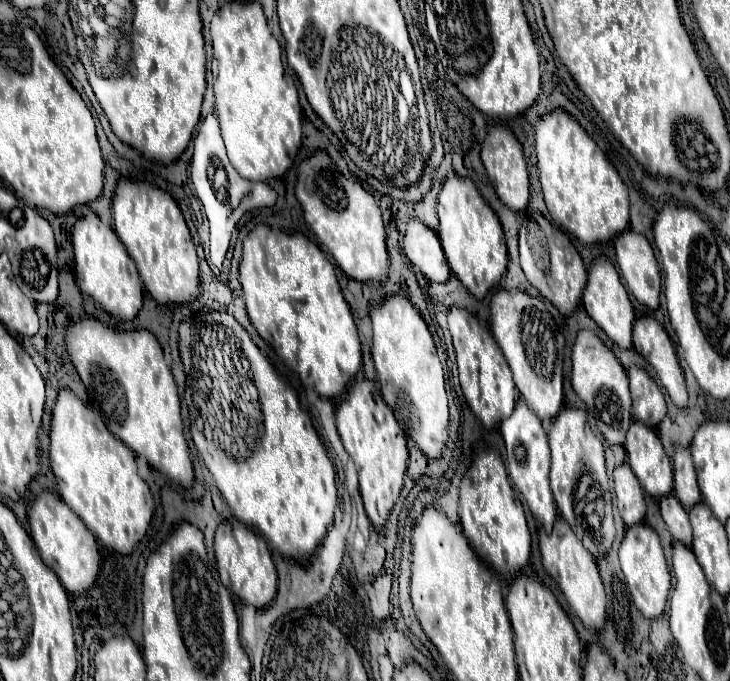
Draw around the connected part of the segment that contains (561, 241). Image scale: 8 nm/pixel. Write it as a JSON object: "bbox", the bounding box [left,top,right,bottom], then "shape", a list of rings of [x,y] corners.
{"bbox":[518,213,586,315],"shape":[[[530,213],[526,221],[520,225],[518,247],[520,265],[526,279],[542,293],[542,297],[546,297],[560,311],[560,315],[572,315],[586,287],[586,269],[570,239],[550,221],[546,221],[540,213]]]}

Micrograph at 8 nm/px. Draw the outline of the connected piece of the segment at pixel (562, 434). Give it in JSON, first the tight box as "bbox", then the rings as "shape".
{"bbox":[548,407,616,565],"shape":[[[562,407],[558,417],[552,421],[548,441],[552,451],[550,487],[558,513],[566,519],[566,523],[570,523],[570,529],[600,565],[606,559],[616,535],[612,497],[604,467],[604,447],[588,425],[588,413],[574,407]]]}

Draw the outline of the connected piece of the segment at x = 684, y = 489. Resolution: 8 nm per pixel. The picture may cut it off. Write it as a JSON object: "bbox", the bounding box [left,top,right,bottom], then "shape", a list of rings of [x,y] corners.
{"bbox":[672,447,702,509],"shape":[[[676,447],[672,463],[674,463],[674,495],[684,507],[690,509],[694,507],[694,503],[702,501],[690,451],[684,447]]]}

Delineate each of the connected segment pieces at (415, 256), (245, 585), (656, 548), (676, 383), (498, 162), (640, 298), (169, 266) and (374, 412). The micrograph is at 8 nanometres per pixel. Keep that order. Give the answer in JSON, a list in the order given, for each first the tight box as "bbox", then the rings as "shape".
[{"bbox":[404,219,450,283],"shape":[[[418,219],[408,223],[404,237],[404,251],[408,261],[432,283],[446,283],[450,279],[450,267],[446,263],[440,239],[434,231],[424,227]]]},{"bbox":[214,519,278,609],"shape":[[[228,519],[218,525],[216,537],[214,537],[214,555],[218,565],[218,575],[222,583],[246,605],[252,605],[256,609],[264,609],[272,603],[276,597],[276,585],[278,575],[276,567],[272,563],[270,551],[266,547],[266,541],[248,529],[246,525],[238,523],[236,519]]]},{"bbox":[618,523,670,619],"shape":[[[640,523],[640,525],[626,529],[626,535],[624,535],[624,541],[618,549],[618,555],[620,555],[622,573],[626,577],[626,585],[630,589],[632,601],[638,607],[638,611],[646,619],[660,617],[664,613],[666,599],[668,599],[670,573],[668,573],[668,565],[666,565],[666,559],[664,559],[664,551],[660,547],[660,539],[654,533],[654,529],[648,527],[646,523]]]},{"bbox":[634,317,688,409],"shape":[[[640,317],[634,323],[634,349],[654,367],[662,387],[678,409],[688,407],[684,373],[664,327],[654,317]]]},{"bbox":[482,125,530,211],"shape":[[[494,125],[488,129],[488,135],[482,143],[482,163],[486,167],[488,181],[496,189],[496,195],[500,197],[500,201],[512,211],[524,211],[528,205],[528,197],[530,197],[530,193],[528,193],[528,185],[530,185],[528,183],[528,169],[526,169],[522,145],[516,141],[516,137],[512,135],[512,131],[508,127]]]},{"bbox":[614,231,662,309],"shape":[[[624,231],[614,243],[614,251],[620,277],[624,279],[628,291],[638,303],[646,305],[648,309],[656,309],[662,279],[648,239],[640,233]]]},{"bbox":[112,181,200,305],"shape":[[[120,181],[112,201],[112,217],[114,231],[130,259],[134,259],[144,289],[158,305],[188,305],[198,299],[200,271],[196,249],[180,207],[166,191],[144,181]]]},{"bbox":[336,379,408,535],"shape":[[[360,379],[348,389],[344,401],[336,409],[336,427],[348,455],[352,457],[358,469],[360,495],[364,501],[366,515],[372,527],[380,535],[384,535],[386,519],[390,515],[390,509],[398,501],[406,475],[408,445],[406,445],[404,431],[394,419],[390,407],[382,401],[378,387],[368,379]]]}]

